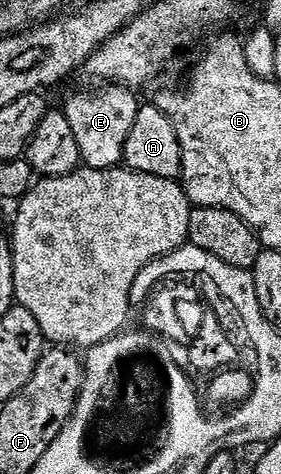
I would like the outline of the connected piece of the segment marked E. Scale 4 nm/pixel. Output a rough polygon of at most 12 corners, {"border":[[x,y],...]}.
{"border":[[131,89],[78,92],[64,105],[82,164],[123,163],[140,107]]}

